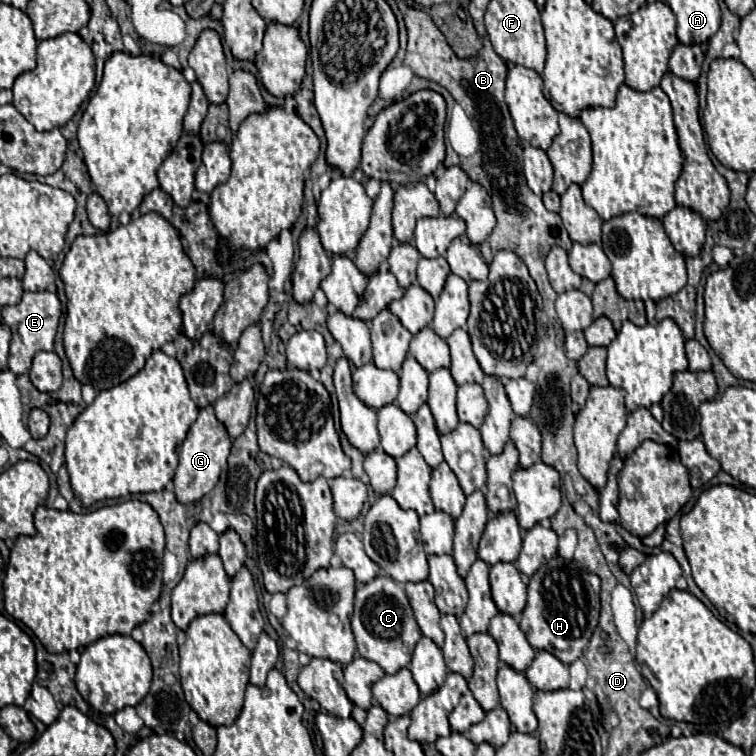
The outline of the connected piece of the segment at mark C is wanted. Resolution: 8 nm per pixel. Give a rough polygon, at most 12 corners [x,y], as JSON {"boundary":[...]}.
{"boundary":[[385,575],[357,587],[351,629],[361,657],[395,673],[421,629]]}

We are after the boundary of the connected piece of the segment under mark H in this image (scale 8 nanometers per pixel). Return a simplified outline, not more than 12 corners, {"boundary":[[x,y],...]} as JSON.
{"boundary":[[555,555],[527,585],[521,629],[563,663],[599,621],[601,579]]}

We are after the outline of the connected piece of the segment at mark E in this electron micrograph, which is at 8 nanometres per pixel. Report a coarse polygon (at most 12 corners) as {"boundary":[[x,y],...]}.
{"boundary":[[25,291],[3,307],[13,333],[9,369],[29,373],[53,351],[61,317],[55,293]]}

